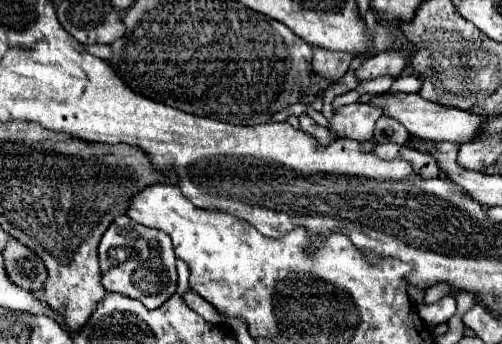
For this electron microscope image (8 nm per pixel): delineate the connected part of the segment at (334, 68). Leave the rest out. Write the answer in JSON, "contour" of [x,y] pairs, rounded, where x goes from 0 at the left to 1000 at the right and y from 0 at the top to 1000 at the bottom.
{"contour":[[[625,140],[622,209],[661,238],[673,238],[697,203],[697,180],[701,180],[701,163],[689,151],[657,151],[641,140]]]}

